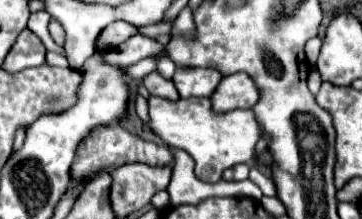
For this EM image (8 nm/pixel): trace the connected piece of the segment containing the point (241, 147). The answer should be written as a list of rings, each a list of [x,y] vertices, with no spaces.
[[[149,98],[151,130],[163,138],[171,148],[185,150],[195,161],[194,173],[203,182],[219,182],[223,170],[235,164],[249,164],[255,160],[255,144],[261,138],[261,126],[253,110],[215,112],[209,98],[187,98],[169,102],[163,98]]]

